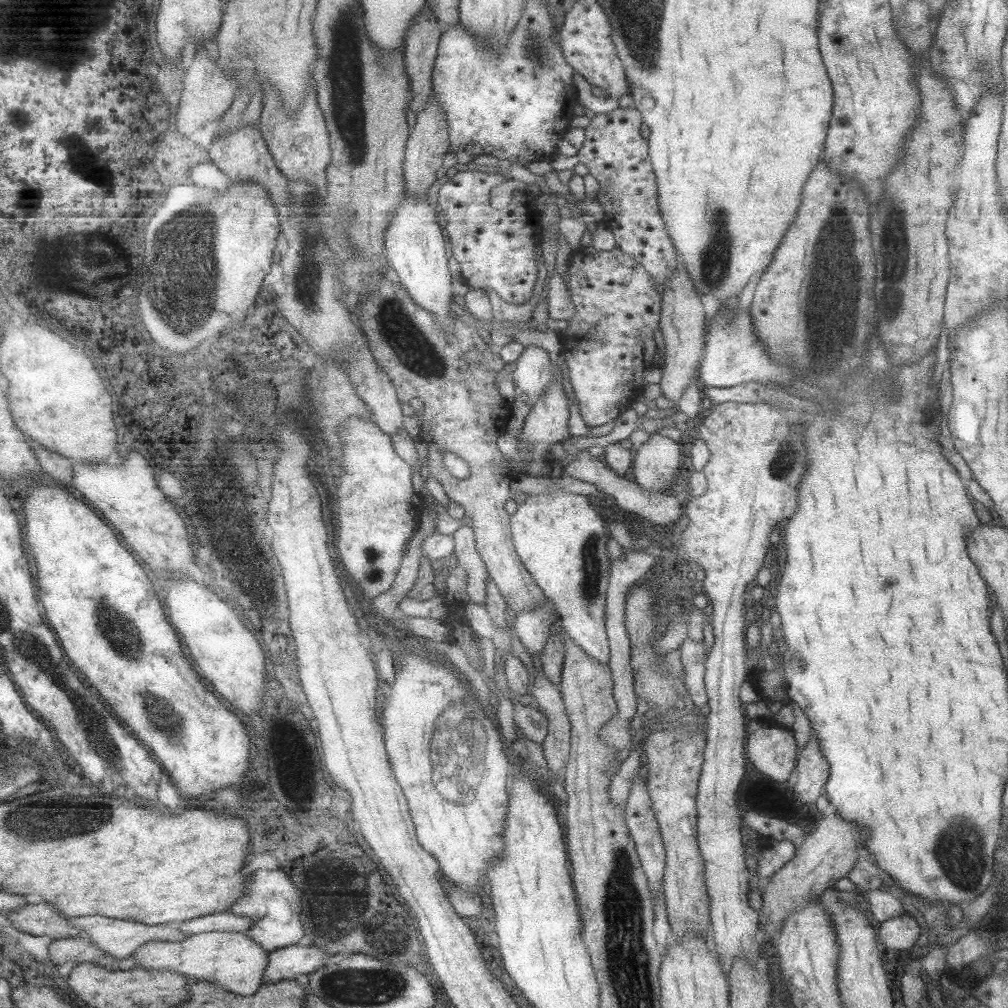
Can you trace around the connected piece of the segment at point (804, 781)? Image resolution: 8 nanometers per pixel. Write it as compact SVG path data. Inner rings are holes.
M812 736L797 758L797 782L792 786L793 794L800 803L813 805L819 796L824 796L829 769L827 761L819 752L816 738Z

